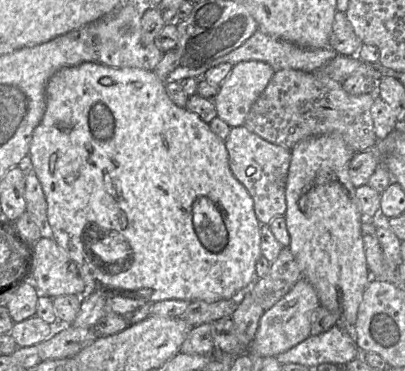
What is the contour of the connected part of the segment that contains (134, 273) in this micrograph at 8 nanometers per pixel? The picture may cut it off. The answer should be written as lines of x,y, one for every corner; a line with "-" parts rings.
99,62
62,68
49,79
45,91
45,113
33,131
28,153
30,169
36,174
46,197
49,236
77,265
87,291
102,290
107,295
122,295
149,303
168,299
215,302
239,297
257,280
256,262
262,255
261,223
254,211
253,198
230,169
225,141
196,113
172,102
165,83
153,71
135,67
114,68

